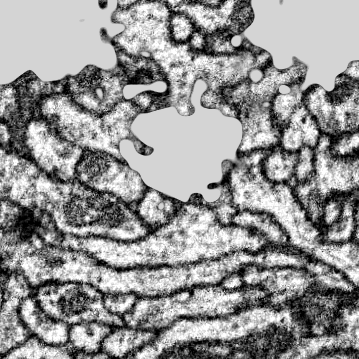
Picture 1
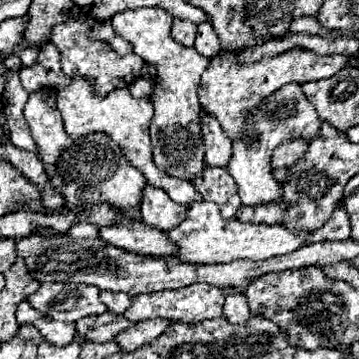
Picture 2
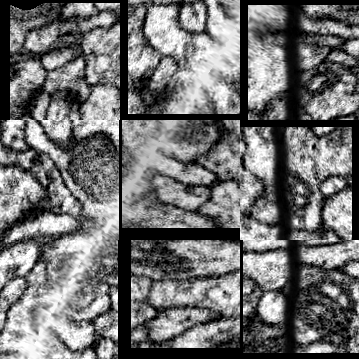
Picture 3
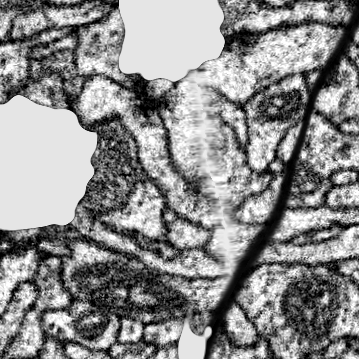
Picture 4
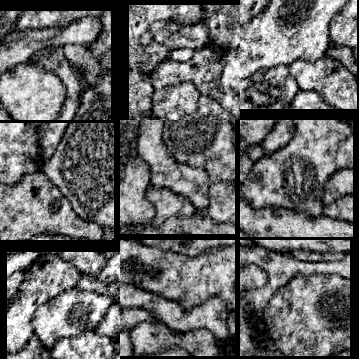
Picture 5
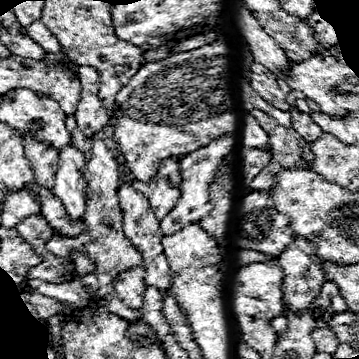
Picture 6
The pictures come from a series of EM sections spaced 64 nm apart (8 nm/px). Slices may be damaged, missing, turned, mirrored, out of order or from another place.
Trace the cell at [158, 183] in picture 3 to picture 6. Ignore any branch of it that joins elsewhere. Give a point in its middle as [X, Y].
[163, 194]

